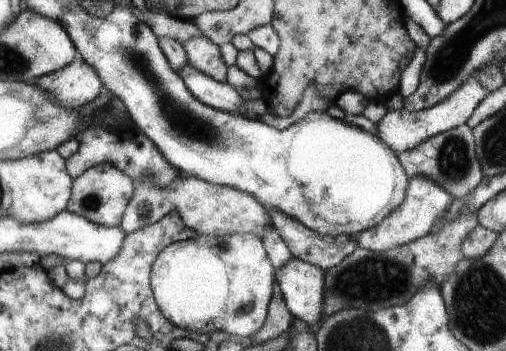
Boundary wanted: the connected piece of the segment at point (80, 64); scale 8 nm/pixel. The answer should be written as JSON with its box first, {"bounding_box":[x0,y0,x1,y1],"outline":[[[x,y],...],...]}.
{"bounding_box":[32,56,105,109],"outline":[[[80,56],[63,69],[32,80],[32,84],[50,91],[64,107],[76,109],[105,92],[98,71]]]}

